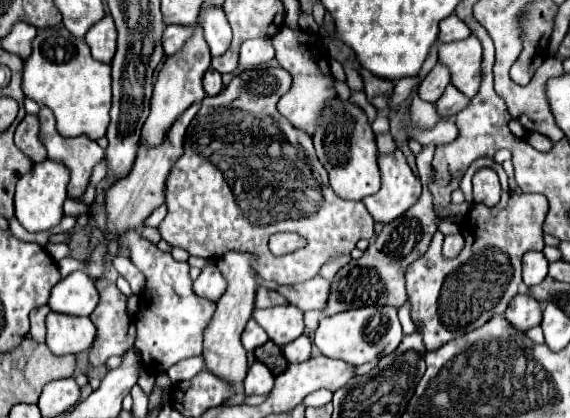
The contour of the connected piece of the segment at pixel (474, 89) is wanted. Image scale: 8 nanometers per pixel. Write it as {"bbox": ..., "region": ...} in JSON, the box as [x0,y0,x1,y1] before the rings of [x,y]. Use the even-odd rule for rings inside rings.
{"bbox":[438,35,482,97],"region":[[[474,35],[454,43],[442,43],[438,49],[438,61],[448,67],[450,83],[460,89],[460,93],[466,97],[478,93],[482,45]]]}

